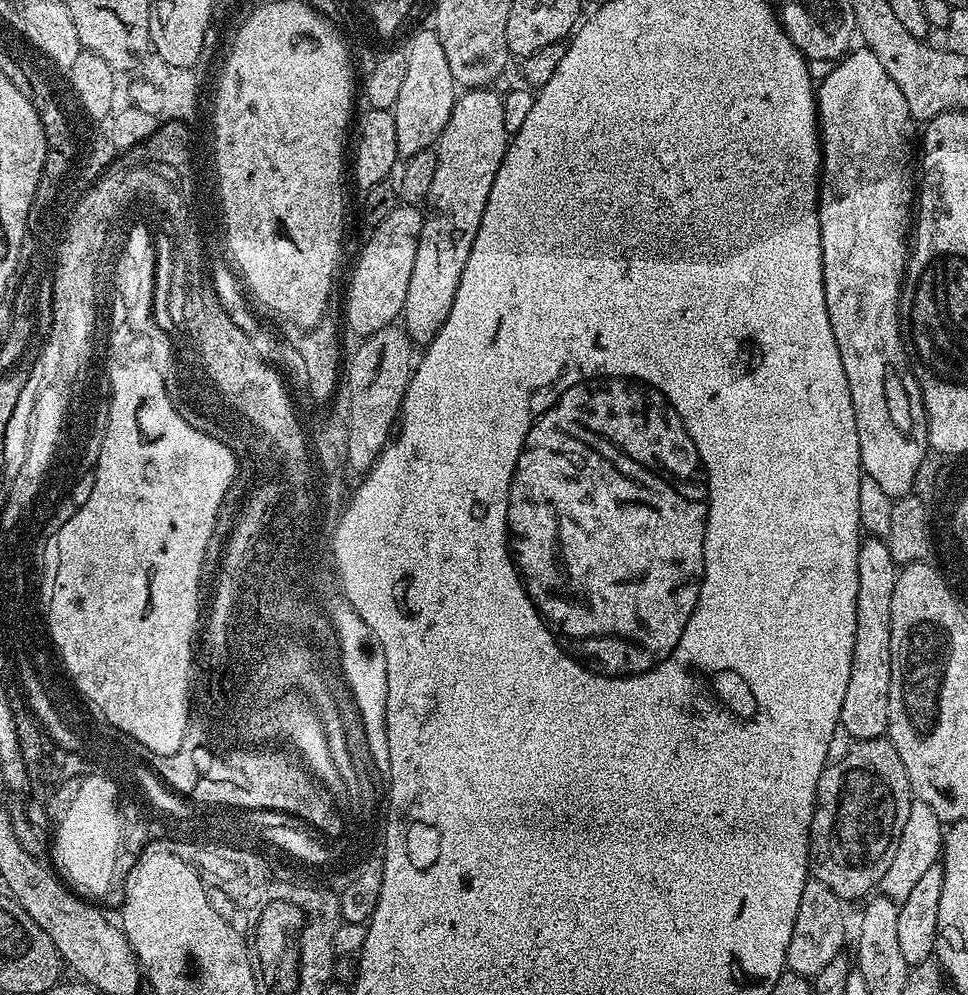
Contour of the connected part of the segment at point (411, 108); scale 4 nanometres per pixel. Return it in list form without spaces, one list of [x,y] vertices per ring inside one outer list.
[[[420,35],[410,47],[412,64],[409,64],[394,109],[394,122],[398,126],[398,150],[404,158],[431,149],[439,141],[446,122],[450,122],[458,95],[456,79],[450,74],[450,66],[441,55],[436,39],[431,35]]]

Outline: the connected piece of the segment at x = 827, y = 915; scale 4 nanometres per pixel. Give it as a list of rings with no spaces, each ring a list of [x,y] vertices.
[[[811,878],[802,890],[802,902],[798,902],[798,918],[794,918],[794,934],[790,934],[787,971],[797,972],[799,976],[814,978],[844,949],[844,908],[845,905],[826,886]]]

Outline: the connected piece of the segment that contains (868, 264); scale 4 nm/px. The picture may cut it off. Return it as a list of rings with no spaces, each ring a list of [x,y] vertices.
[[[860,46],[849,51],[828,72],[824,81],[819,81],[815,89],[816,119],[820,130],[820,205],[818,206],[818,222],[822,234],[822,278],[826,290],[826,314],[830,314],[830,330],[834,330],[834,342],[838,346],[838,354],[842,354],[842,370],[846,370],[846,382],[850,382],[850,398],[854,402],[854,418],[858,422],[858,450],[860,451],[860,467],[863,475],[874,478],[882,490],[893,498],[909,495],[916,484],[916,475],[924,464],[924,455],[929,455],[928,421],[924,414],[924,399],[920,393],[920,382],[915,371],[908,369],[908,356],[904,353],[906,336],[902,331],[902,313],[900,310],[900,293],[904,286],[904,277],[910,259],[910,229],[914,224],[914,193],[918,188],[918,168],[912,165],[912,127],[914,121],[910,114],[910,106],[906,106],[906,98],[902,98],[902,90],[894,83],[894,78],[886,74],[882,62],[867,46]]]

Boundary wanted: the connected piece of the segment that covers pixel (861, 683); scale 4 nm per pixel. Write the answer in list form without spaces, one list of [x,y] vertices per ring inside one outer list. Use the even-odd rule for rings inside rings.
[[[880,538],[861,539],[858,550],[858,598],[856,599],[856,629],[854,654],[850,666],[850,682],[846,682],[846,698],[842,698],[840,727],[845,728],[853,741],[879,740],[888,730],[890,706],[890,598],[894,598],[894,582],[898,565],[890,554],[887,543]]]

